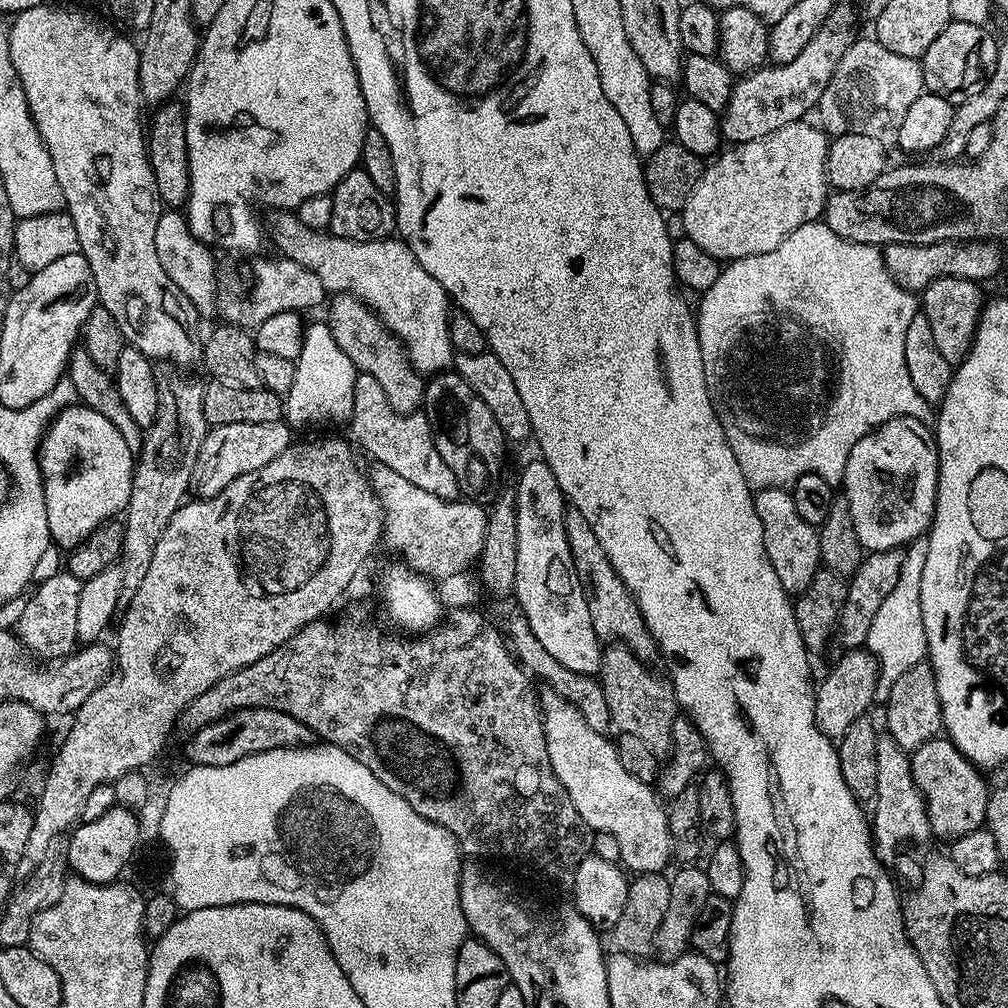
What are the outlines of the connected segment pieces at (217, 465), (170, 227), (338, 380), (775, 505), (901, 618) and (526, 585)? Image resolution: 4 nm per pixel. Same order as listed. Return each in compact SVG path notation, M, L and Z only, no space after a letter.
M283 419L274 422L230 422L229 424L218 424L209 427L202 442L201 449L198 452L197 464L193 468L191 487L195 495L200 498L217 496L222 490L226 490L235 480L240 479L242 474L256 472L262 466L271 465L278 454L287 452L288 448L294 442L294 432Z
M177 209L166 210L158 220L155 230L155 253L162 265L162 270L182 294L186 294L187 300L195 306L199 317L208 318L216 312L216 272L218 276L218 264L214 262L213 252L207 245L200 243L188 228L187 217Z
M309 323L305 327L300 357L295 362L294 386L288 391L284 405L287 423L296 430L303 424L347 425L352 419L348 399L354 394L358 373L350 358L342 354L338 342L334 342L334 334L330 334L327 323Z
M761 488L755 493L758 522L762 522L762 538L766 546L766 558L778 574L778 582L790 594L799 594L810 586L814 574L821 571L820 534L806 518L798 515L794 498L788 488Z
M922 535L907 545L897 585L890 590L889 597L882 602L881 609L875 614L873 625L870 626L870 633L867 634L865 647L875 656L880 667L879 678L875 684L875 703L886 704L894 682L912 666L921 663L927 657L928 643L922 621L921 588L922 573L925 570L928 553L927 535Z
M543 458L535 459L521 470L520 481L514 487L518 522L514 600L520 603L519 611L547 653L562 662L566 670L590 676L599 673L602 642L590 622L590 610L574 570L574 558L570 558L564 529L564 491L558 486L558 478L554 478L554 470L550 470Z

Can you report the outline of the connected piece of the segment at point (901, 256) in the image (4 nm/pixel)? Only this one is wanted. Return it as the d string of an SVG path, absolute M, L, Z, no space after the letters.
M989 239L986 240L944 240L940 244L886 244L882 248L884 265L888 273L895 278L903 288L917 294L923 293L925 288L943 276L966 278L977 282L985 282L991 276L1000 272L1004 264L1001 245Z

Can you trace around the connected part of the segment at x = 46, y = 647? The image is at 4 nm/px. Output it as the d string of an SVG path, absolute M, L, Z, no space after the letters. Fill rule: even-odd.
M60 570L53 576L46 577L40 585L38 584L35 585L36 593L32 597L29 595L24 601L22 618L18 625L18 639L37 657L63 658L78 644L76 638L78 597L82 594L82 582L78 578L74 578L74 574L70 574L67 570Z

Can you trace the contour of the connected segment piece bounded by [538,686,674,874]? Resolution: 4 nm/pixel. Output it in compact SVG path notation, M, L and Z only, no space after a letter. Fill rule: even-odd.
M549 686L543 691L544 693L541 696L539 693L538 696L538 711L542 717L542 735L546 738L548 761L558 782L562 782L570 802L574 802L574 810L578 810L582 822L586 822L593 833L602 832L615 837L621 850L619 863L629 873L663 873L668 859L674 856L674 841L668 832L668 814L657 789L652 784L644 784L634 778L634 774L629 774L622 767L622 762L618 762L615 743L605 733L596 732L594 726L590 726L590 722L582 718L579 710L566 702L566 698L562 698Z

